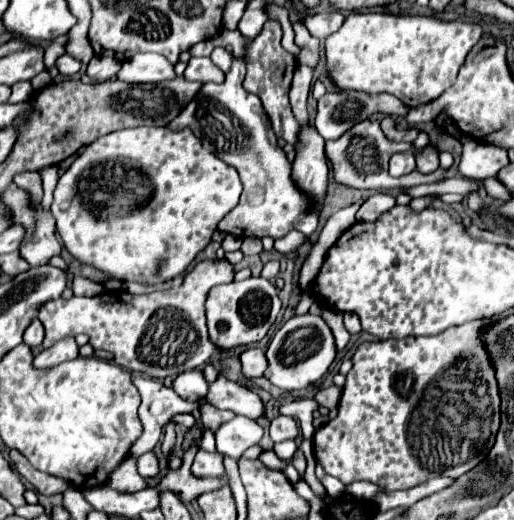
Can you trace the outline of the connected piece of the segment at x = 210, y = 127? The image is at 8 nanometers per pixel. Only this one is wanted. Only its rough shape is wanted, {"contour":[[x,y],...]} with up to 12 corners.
{"contour":[[234,58],[170,122],[244,184],[218,230],[304,236],[322,208],[290,162]]}

